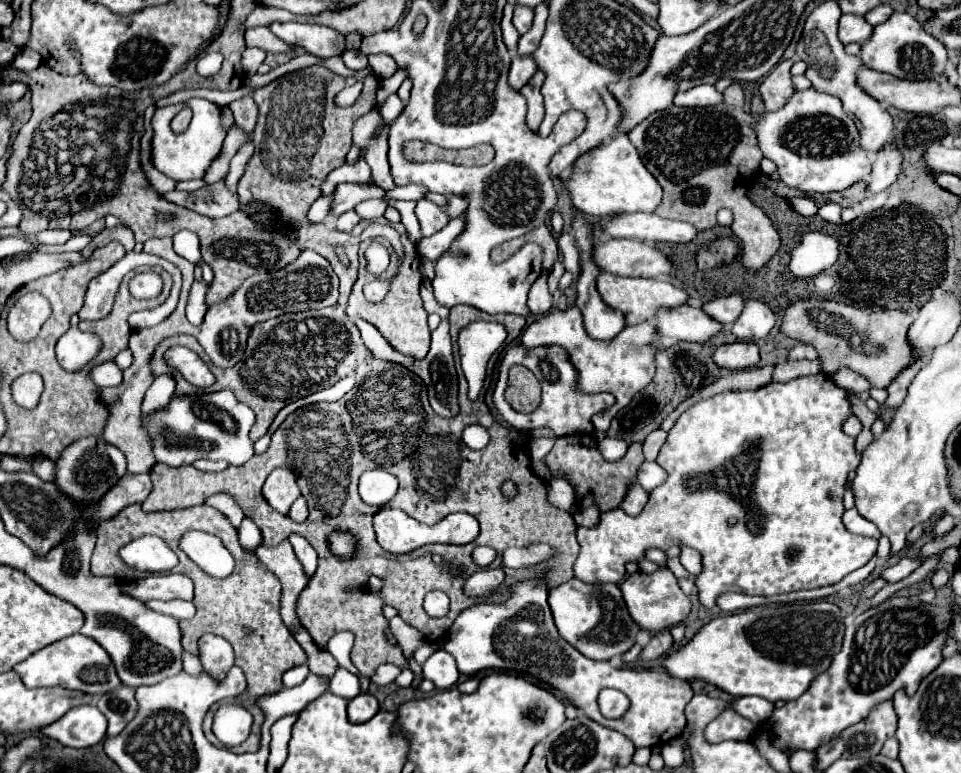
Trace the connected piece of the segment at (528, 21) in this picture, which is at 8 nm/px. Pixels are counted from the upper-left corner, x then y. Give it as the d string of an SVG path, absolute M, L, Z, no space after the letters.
M515 6L513 12L513 26L519 30L519 34L525 34L533 24L533 10L527 6Z

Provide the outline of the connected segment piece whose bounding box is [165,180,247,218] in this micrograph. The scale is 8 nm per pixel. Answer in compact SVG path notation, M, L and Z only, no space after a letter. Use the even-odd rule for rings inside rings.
M187 180L185 182L187 192L173 190L173 192L167 192L165 198L169 202L175 202L179 206L185 206L185 208L199 212L203 216L209 216L209 218L227 216L227 214L237 212L237 210L247 212L247 208L241 208L237 194L231 194L227 190L225 180L223 180L223 184L211 184L211 188L207 188L207 186L203 188L203 186L205 186L203 180ZM197 188L201 188L201 190L197 190Z

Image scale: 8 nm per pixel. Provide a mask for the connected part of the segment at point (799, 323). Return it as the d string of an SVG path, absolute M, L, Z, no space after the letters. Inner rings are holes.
M799 300L783 312L781 332L793 340L811 344L819 354L819 364L825 374L833 374L841 366L847 366L865 376L875 388L887 388L887 384L915 360L915 352L907 340L911 324L913 318L905 312L877 310L869 314L833 300ZM853 340L859 342L859 352Z

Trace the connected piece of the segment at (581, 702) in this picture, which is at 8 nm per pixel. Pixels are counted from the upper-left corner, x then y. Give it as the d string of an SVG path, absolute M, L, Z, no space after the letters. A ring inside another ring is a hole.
M537 580L519 582L513 588L511 598L503 604L475 604L463 610L453 622L451 630L441 638L439 646L457 660L461 674L473 676L479 670L501 670L533 676L545 682L557 690L565 702L573 704L601 726L621 732L637 748L665 744L667 740L677 738L687 724L683 710L693 698L693 690L685 680L673 678L667 672L637 672L629 668L617 670L609 662L585 658L559 636L547 604L547 590ZM603 688L621 690L631 700L631 706L623 718L607 720L601 716L597 694Z

